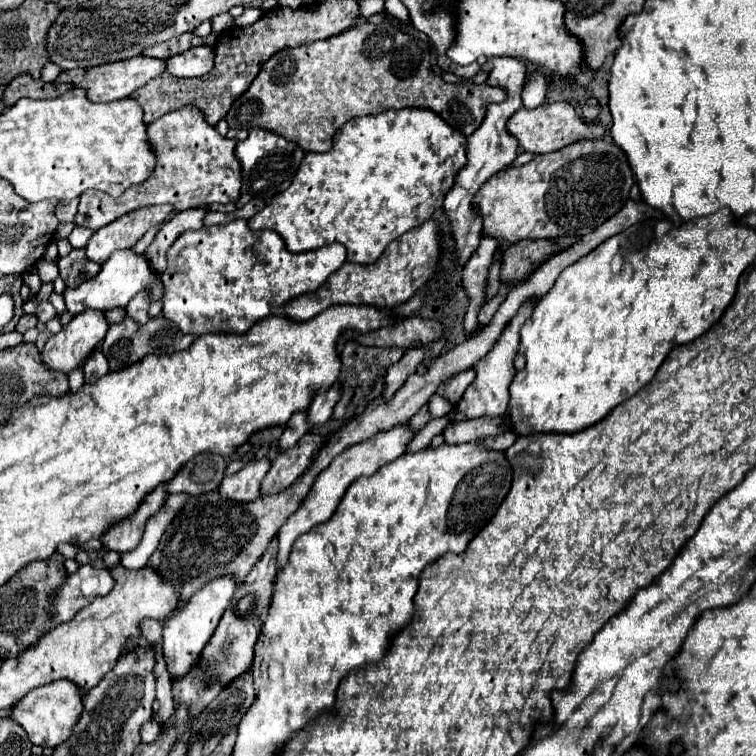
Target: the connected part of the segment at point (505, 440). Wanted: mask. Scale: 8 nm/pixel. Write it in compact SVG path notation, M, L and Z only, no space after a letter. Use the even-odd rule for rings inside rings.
M507 430L505 434L495 436L495 438L483 438L483 442L485 442L489 448L493 448L493 450L501 450L501 452L505 452L517 438L519 438L517 434L513 434L511 430Z

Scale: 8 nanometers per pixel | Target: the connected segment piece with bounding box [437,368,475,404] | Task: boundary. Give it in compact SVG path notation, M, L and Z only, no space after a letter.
M473 368L463 370L461 374L457 374L457 376L449 378L449 380L445 380L445 382L439 386L437 394L439 394L439 396L445 396L451 404L457 404L457 402L461 400L463 392L467 390L467 386L469 386L473 380L475 380L475 370L473 370Z

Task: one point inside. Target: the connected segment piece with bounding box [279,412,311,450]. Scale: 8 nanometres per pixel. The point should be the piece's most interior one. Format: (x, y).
(297, 426)

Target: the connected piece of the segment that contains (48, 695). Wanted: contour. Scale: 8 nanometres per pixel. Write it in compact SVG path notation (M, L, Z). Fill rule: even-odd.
M57 680L53 684L45 684L41 688L33 688L33 692L27 692L19 704L13 704L9 718L25 728L31 744L43 748L55 748L71 736L73 724L79 720L81 712L83 704L79 688L69 680Z

